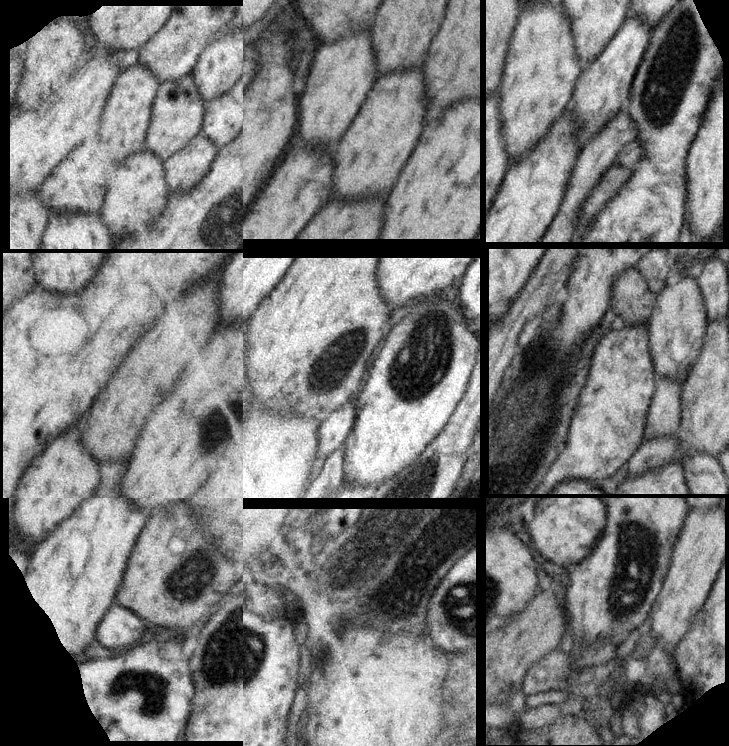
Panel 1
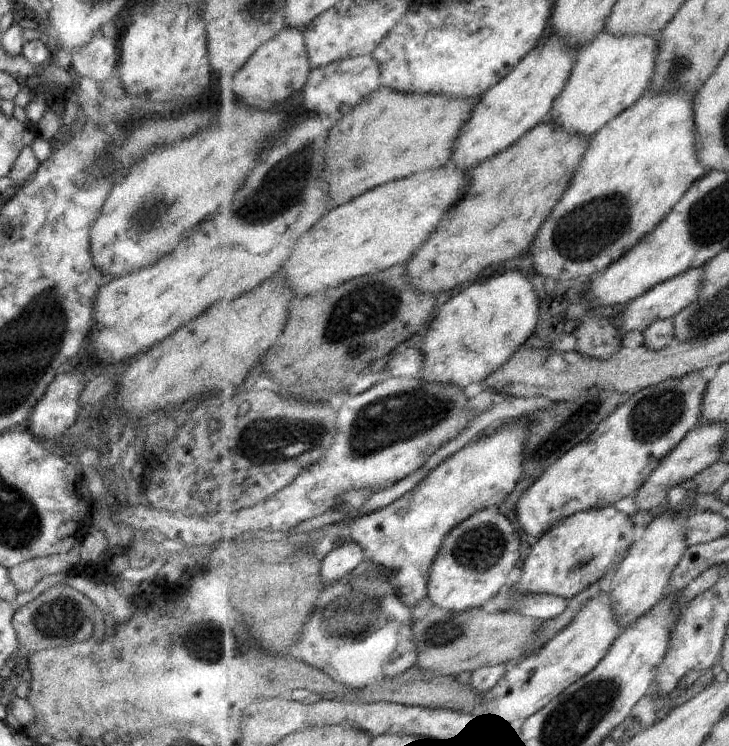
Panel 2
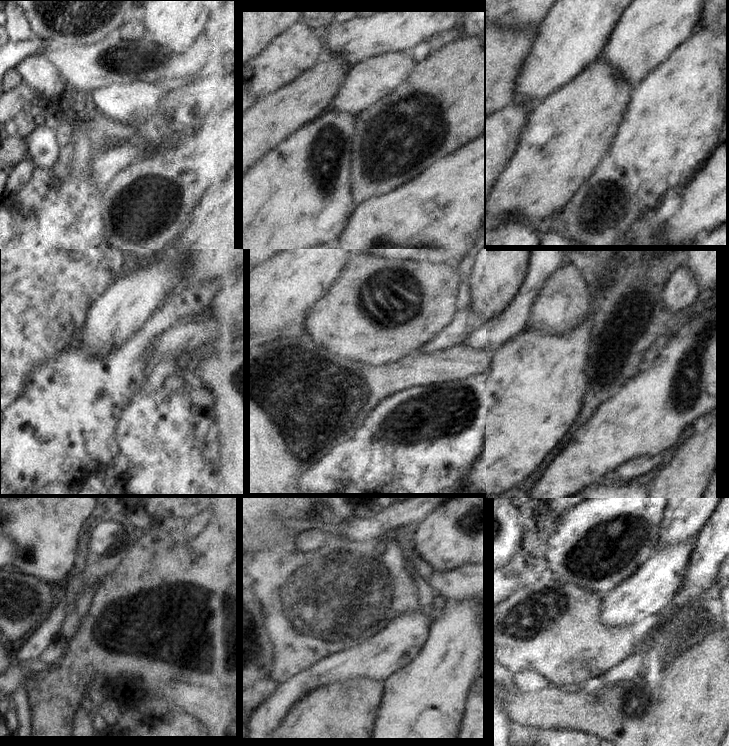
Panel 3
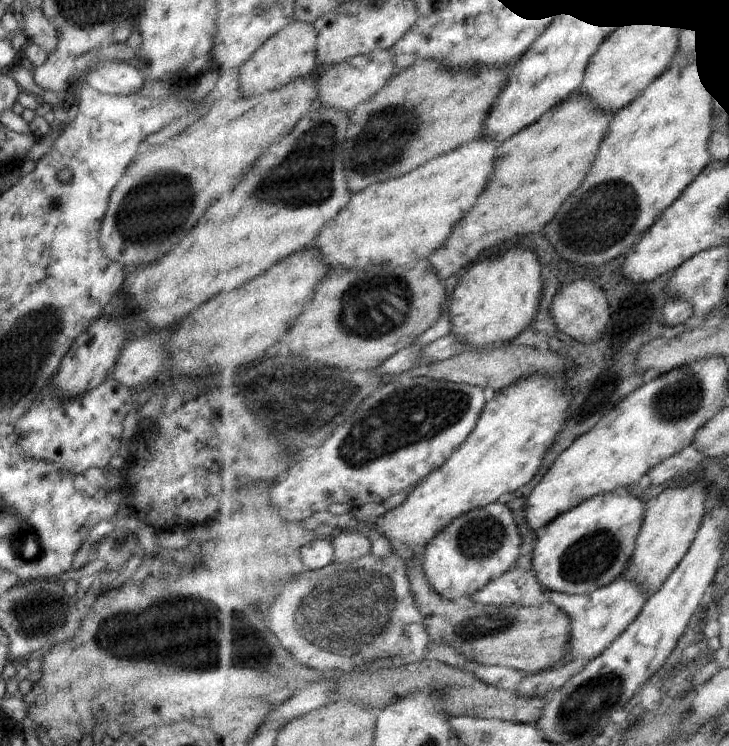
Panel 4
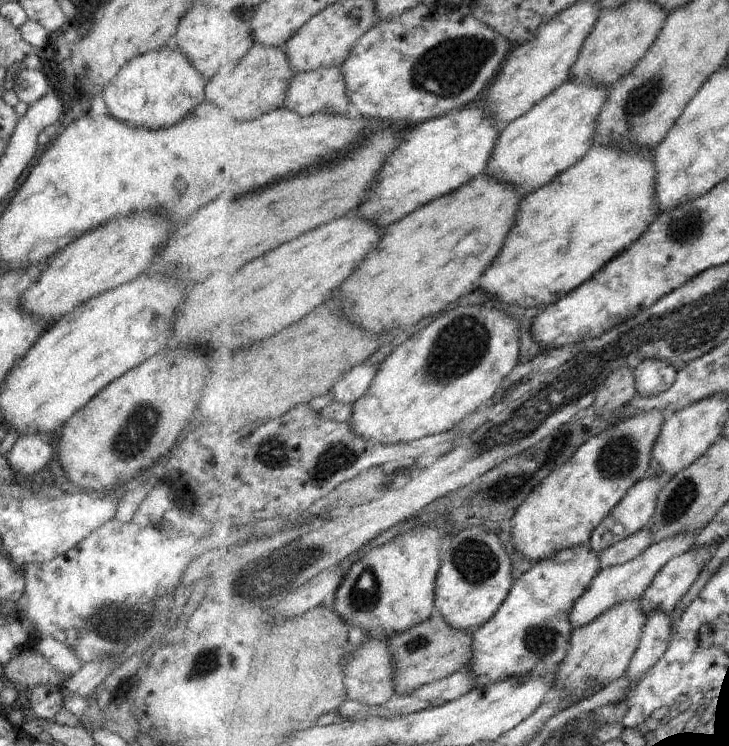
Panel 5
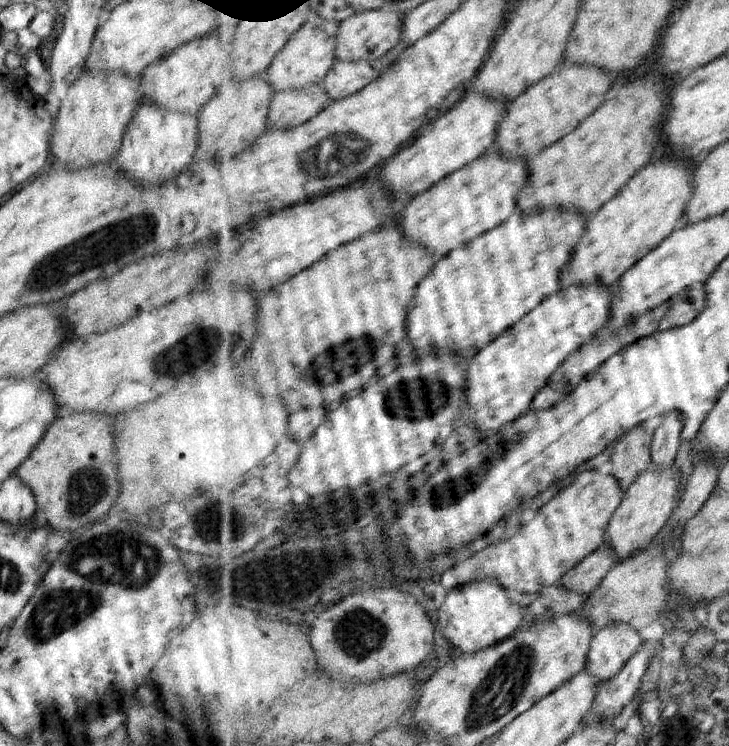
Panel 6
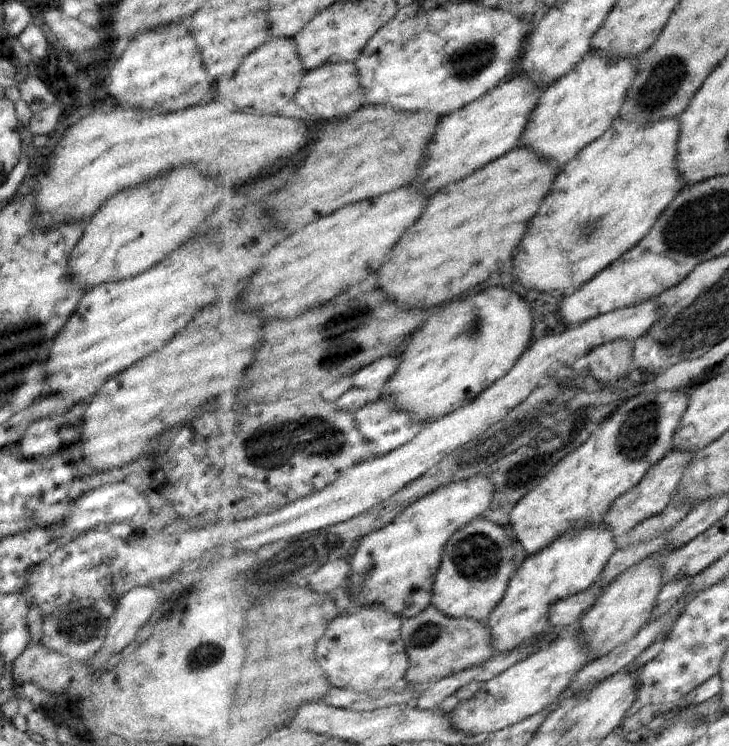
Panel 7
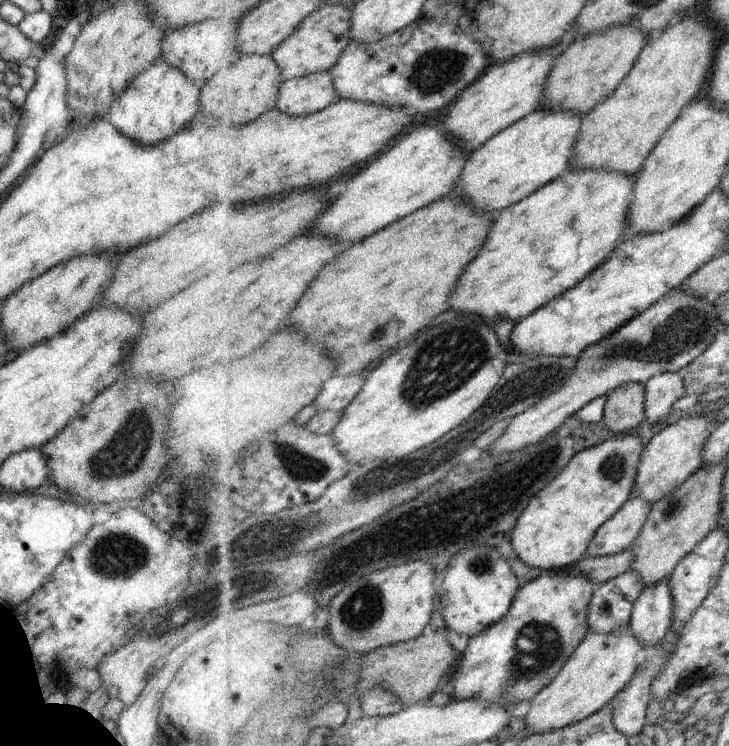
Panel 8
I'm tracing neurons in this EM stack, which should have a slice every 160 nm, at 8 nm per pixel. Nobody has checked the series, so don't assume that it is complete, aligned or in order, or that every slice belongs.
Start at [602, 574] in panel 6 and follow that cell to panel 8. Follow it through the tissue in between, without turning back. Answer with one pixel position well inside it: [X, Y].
[617, 536]

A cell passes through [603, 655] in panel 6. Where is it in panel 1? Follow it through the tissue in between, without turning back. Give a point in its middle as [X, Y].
[706, 474]

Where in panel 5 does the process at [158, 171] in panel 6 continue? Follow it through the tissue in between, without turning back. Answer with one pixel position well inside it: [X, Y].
[154, 90]

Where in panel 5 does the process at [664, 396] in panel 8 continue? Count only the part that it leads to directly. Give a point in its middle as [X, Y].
[653, 378]

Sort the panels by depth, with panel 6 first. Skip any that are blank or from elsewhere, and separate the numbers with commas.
6, 1, 8, 5, 7, 2, 4, 3

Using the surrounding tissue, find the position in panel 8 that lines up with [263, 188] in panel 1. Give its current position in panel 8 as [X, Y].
[361, 173]

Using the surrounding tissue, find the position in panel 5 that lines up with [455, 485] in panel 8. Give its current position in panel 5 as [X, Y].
[455, 485]

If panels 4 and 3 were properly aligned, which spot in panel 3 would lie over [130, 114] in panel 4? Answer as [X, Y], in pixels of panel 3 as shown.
[121, 114]

